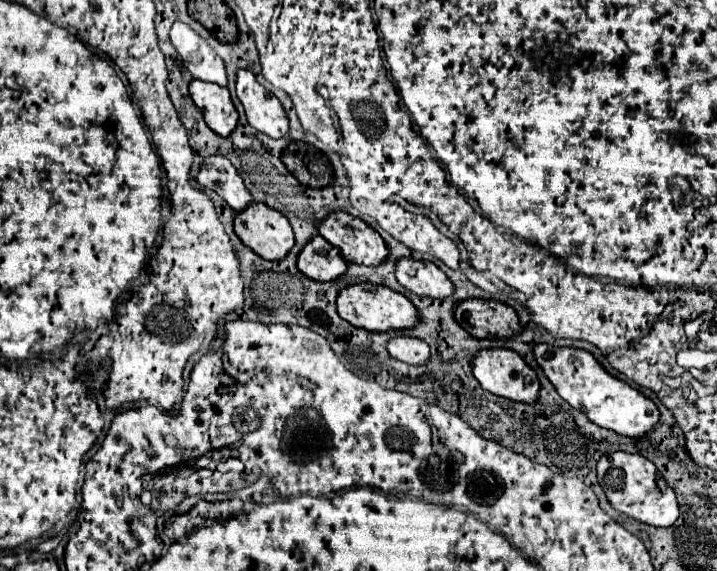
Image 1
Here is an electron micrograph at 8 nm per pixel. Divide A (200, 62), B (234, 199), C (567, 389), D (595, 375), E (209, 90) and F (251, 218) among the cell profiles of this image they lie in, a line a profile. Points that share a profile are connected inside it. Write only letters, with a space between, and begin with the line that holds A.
A
B
C D
E
F

